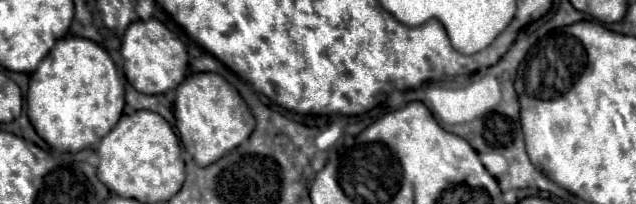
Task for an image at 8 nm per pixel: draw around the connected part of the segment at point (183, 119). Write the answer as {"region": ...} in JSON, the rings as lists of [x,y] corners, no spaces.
{"region":[[[213,72],[191,74],[177,86],[175,120],[185,150],[199,166],[209,166],[223,158],[227,152],[245,142],[255,128],[255,118],[241,100],[239,92],[223,76]]]}

